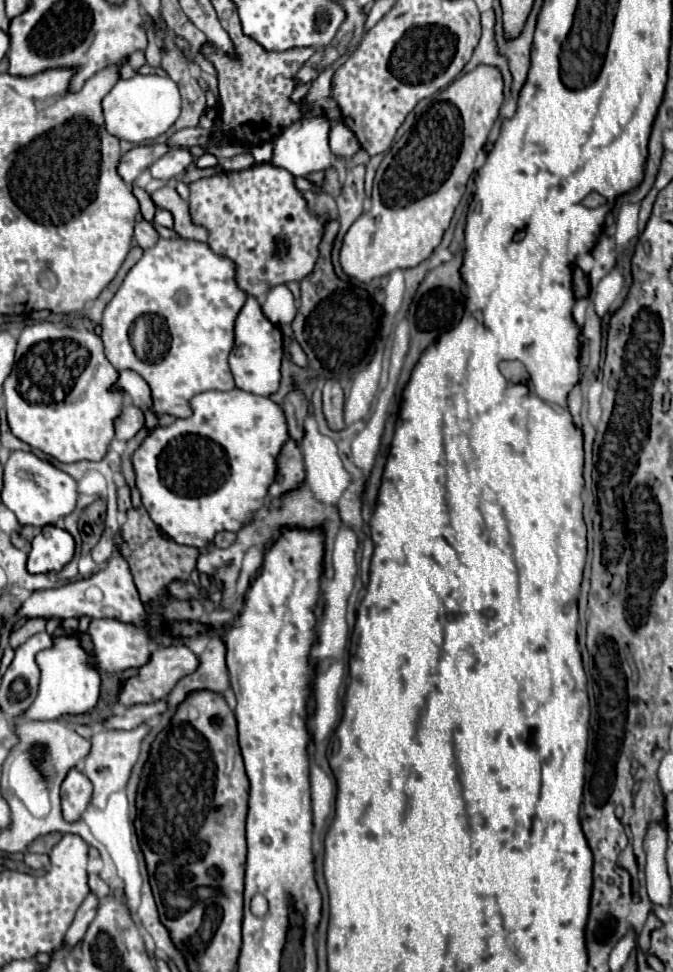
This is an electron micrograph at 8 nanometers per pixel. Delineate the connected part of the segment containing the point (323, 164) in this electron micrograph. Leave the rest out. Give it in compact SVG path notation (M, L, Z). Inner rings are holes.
M325 116L305 118L301 122L283 128L283 132L275 138L275 152L271 164L283 166L293 176L303 176L303 178L307 178L313 172L327 170L333 164L333 154L329 150L329 128L331 122Z

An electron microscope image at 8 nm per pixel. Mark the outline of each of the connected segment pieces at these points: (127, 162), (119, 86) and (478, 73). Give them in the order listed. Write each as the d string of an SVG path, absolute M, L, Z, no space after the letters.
M149 144L149 146L131 148L127 154L123 154L119 162L119 176L127 184L133 184L143 170L147 170L155 160L159 160L169 150L171 150L169 144Z
M135 74L133 78L119 80L111 92L103 98L103 114L105 126L109 134L117 136L119 140L127 140L133 144L143 144L147 140L155 140L157 136L165 134L181 112L181 96L177 84L159 74Z
M479 64L475 70L463 74L441 90L431 106L419 116L407 144L391 158L385 158L377 170L373 184L373 208L365 212L347 232L341 248L341 266L349 278L359 282L371 282L385 276L395 268L417 266L439 246L443 232L449 228L453 212L467 188L467 180L475 172L475 162L485 146L491 126L499 118L503 104L503 76L495 66Z

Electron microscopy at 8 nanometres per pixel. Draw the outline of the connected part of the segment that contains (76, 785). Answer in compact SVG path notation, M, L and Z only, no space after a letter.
M73 768L61 786L63 818L67 822L77 822L81 814L87 810L89 800L91 800L91 782L83 772Z

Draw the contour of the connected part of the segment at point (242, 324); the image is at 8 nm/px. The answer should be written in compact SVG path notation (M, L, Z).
M249 296L241 308L235 324L235 348L229 356L229 366L235 378L235 386L253 394L271 396L279 390L281 382L281 360L283 360L283 336L277 324L273 324L263 312L259 302Z

